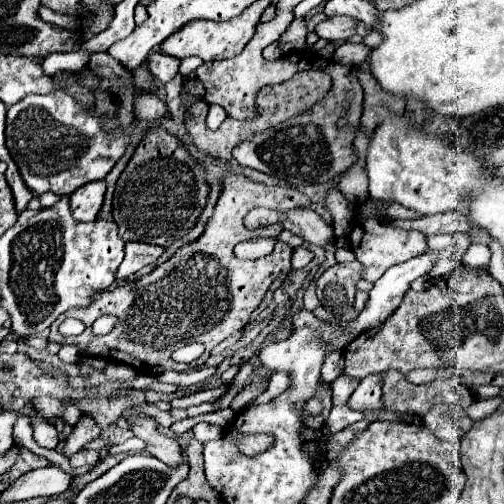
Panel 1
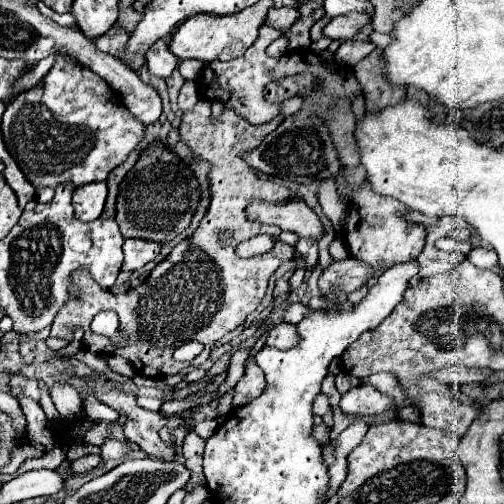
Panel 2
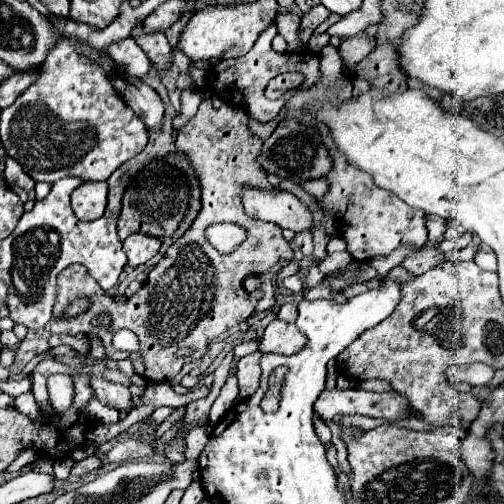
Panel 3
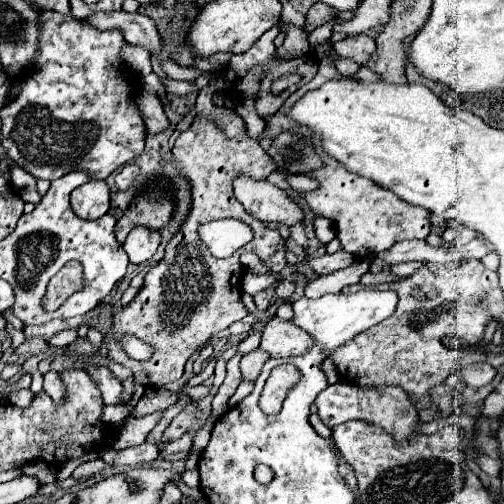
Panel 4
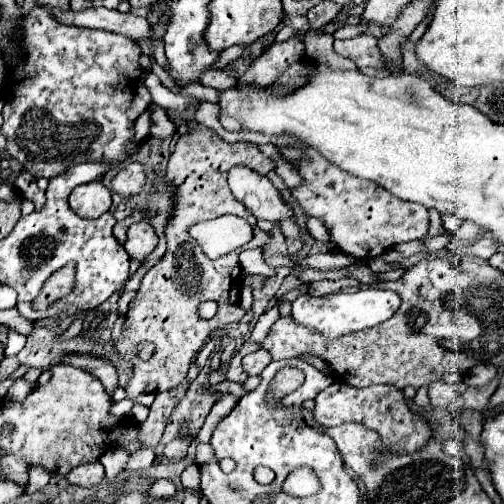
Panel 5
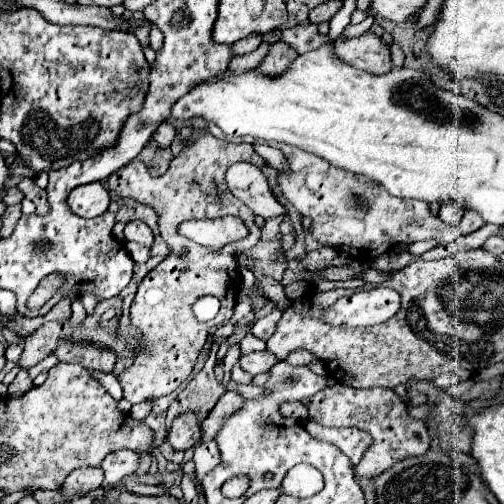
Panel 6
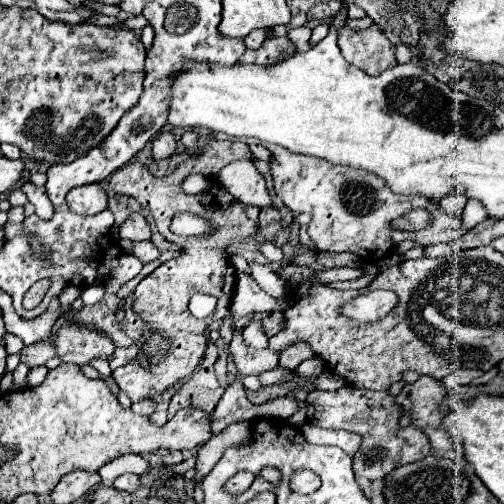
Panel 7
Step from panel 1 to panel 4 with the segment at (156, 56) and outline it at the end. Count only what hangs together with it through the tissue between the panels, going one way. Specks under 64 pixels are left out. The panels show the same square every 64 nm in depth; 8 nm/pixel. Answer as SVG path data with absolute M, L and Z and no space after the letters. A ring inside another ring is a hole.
M94 12L86 18L86 22L98 30L120 30L126 42L142 46L148 52L160 52L160 36L148 16L126 12Z

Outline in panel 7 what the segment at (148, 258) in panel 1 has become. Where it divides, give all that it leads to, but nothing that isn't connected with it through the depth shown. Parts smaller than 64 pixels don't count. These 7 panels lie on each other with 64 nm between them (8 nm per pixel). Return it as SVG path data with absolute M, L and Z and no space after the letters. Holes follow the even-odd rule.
M138 212L130 214L130 218L120 226L118 238L128 238L128 240L148 240L150 238L150 226L146 218Z

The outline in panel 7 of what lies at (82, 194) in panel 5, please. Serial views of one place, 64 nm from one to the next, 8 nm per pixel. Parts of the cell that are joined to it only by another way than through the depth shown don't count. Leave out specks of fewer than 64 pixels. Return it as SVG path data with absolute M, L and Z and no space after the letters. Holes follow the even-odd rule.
M100 184L72 188L66 196L66 202L74 214L82 214L82 216L98 214L98 212L106 210L106 206L108 206L106 192L100 188Z

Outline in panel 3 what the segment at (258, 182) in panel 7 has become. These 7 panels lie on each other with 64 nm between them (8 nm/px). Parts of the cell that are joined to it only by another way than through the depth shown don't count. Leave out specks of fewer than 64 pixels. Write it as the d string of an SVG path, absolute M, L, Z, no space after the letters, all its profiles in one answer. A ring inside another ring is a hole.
M244 186L242 204L248 216L264 222L272 222L280 228L302 232L302 230L310 230L312 226L312 214L308 212L308 208L296 196L284 190Z

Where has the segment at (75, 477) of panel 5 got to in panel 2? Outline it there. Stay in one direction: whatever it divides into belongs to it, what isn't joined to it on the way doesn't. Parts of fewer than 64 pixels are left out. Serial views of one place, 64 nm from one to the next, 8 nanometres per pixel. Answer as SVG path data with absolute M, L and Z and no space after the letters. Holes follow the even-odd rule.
M90 454L90 456L82 456L78 458L76 462L72 462L72 472L74 474L84 474L84 472L90 472L94 470L98 464L100 464L100 456L98 454Z

